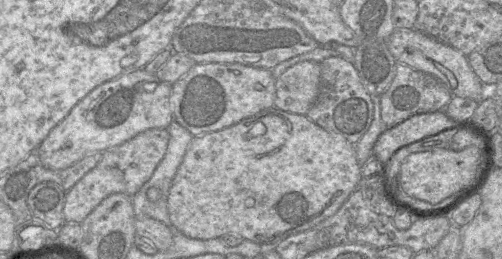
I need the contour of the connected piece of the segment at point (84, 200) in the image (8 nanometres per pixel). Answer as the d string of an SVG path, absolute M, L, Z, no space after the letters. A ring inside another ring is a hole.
M167 128L149 129L104 151L100 162L66 192L64 223L82 223L111 194L123 193L132 197L151 178L167 151L169 139Z

